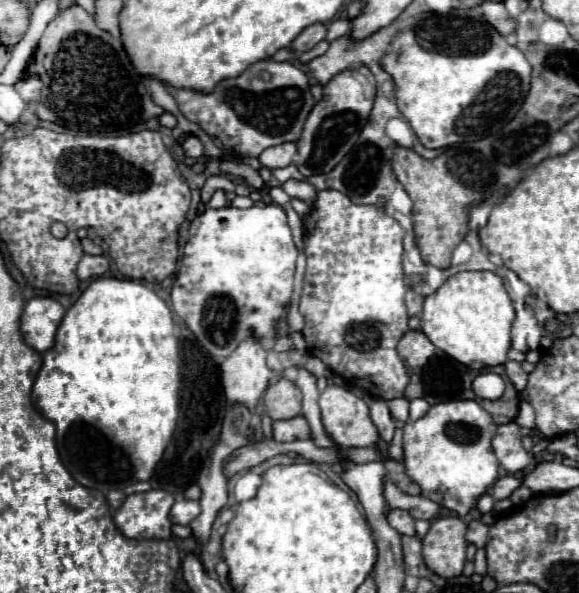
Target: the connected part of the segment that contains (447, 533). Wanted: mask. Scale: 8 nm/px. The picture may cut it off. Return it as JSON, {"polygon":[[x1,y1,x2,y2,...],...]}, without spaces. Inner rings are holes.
{"polygon":[[459,517,435,521,423,537,423,559,427,567,441,577,457,577,465,567,467,523]]}

